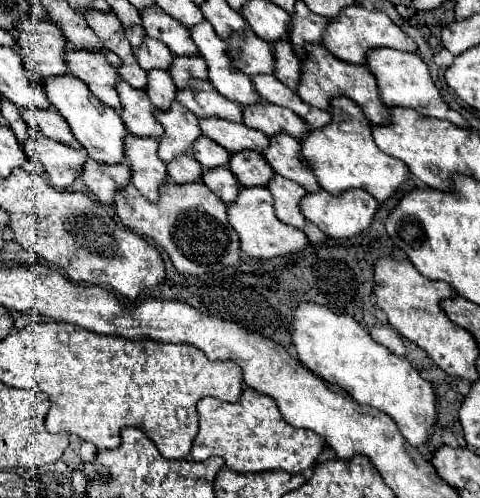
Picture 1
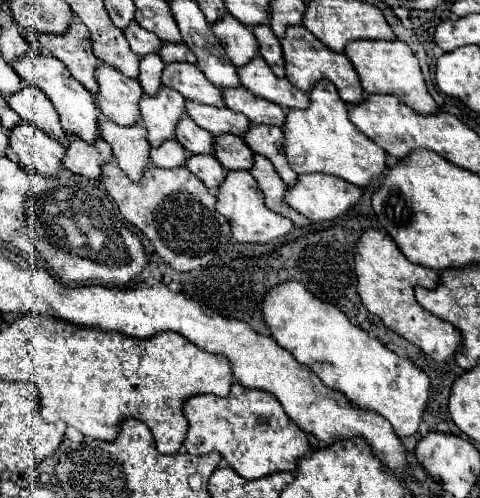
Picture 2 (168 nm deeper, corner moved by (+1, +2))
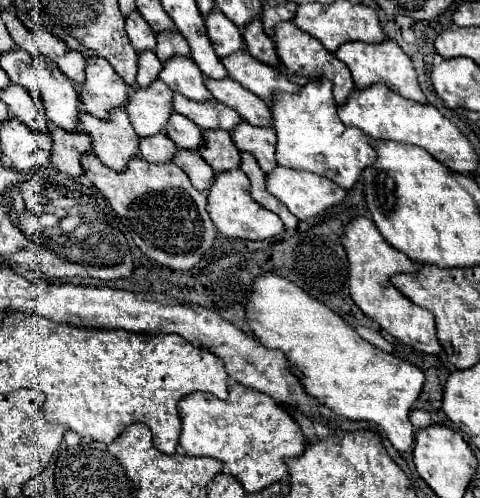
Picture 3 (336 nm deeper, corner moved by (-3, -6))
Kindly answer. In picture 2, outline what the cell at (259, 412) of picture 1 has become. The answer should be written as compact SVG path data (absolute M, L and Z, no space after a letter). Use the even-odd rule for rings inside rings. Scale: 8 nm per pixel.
M238 382L232 384L232 390L226 398L220 398L214 394L198 394L198 396L188 398L182 406L182 412L190 426L186 440L184 440L186 452L188 454L208 454L216 450L246 480L258 480L274 472L292 472L296 470L298 458L302 458L310 448L308 436L286 416L282 404L272 394L264 390L246 390Z

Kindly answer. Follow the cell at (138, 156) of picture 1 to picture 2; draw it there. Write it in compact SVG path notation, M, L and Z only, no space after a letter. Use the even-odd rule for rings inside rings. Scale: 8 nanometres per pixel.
M106 118L98 120L100 136L110 144L112 154L120 166L120 170L130 176L130 180L140 180L142 170L150 164L148 152L150 144L146 140L144 126L140 122L132 126L118 126Z

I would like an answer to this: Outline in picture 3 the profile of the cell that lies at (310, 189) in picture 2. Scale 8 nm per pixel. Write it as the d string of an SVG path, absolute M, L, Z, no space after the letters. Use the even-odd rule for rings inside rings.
M278 166L272 174L266 176L266 190L270 194L274 194L284 206L288 206L288 210L298 218L298 220L310 220L314 216L320 216L322 212L338 206L344 202L348 190L340 188L338 184L332 184L332 180L312 174L312 172L296 172L296 170L288 170L284 166Z

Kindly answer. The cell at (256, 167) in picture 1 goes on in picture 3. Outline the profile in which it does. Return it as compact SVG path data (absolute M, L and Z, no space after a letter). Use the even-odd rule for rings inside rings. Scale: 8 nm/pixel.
M224 130L204 132L204 146L200 146L200 156L216 170L236 170L240 168L240 150L232 142L232 136Z

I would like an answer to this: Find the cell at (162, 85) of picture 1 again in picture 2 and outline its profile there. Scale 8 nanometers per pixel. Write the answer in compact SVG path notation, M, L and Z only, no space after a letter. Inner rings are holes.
M148 54L144 58L140 58L140 76L138 76L138 82L142 86L142 90L146 94L156 94L162 86L162 70L164 70L164 62L160 60L158 54Z

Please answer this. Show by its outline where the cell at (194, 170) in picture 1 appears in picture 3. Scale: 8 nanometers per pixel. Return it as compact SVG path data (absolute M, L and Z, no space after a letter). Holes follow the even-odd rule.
M162 132L156 134L156 136L140 140L140 156L146 162L170 164L174 160L176 152L178 152L176 144L172 144L172 140L168 140L168 136L162 134Z

